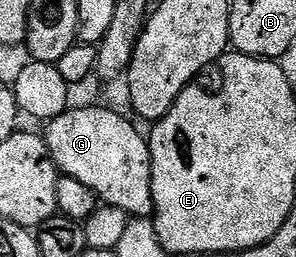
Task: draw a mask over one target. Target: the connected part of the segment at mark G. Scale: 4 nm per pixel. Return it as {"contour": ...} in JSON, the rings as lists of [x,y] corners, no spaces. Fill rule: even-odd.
{"contour":[[[68,107],[66,112],[53,118],[46,125],[45,139],[47,149],[60,173],[69,178],[77,178],[95,192],[103,204],[117,206],[117,210],[125,210],[128,217],[150,217],[156,211],[151,189],[151,146],[146,135],[142,136],[119,112],[110,112],[107,108],[75,108]]]}

